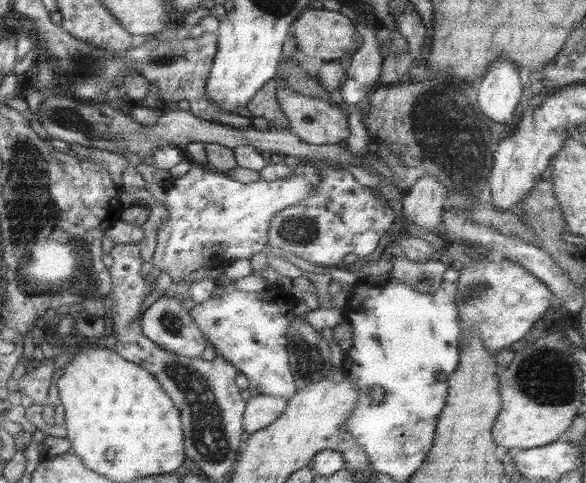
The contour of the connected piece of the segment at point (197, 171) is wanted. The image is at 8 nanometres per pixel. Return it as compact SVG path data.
M303 163L293 167L293 174L278 180L258 180L244 184L232 180L225 174L211 172L202 164L194 164L189 172L183 176L171 177L163 185L165 198L163 205L169 212L169 219L165 219L158 227L156 247L151 262L155 274L169 272L173 285L184 283L185 277L201 267L217 267L227 265L241 259L250 260L255 253L265 249L268 242L271 219L275 213L291 207L315 193L315 187L319 183L319 170L313 165Z

